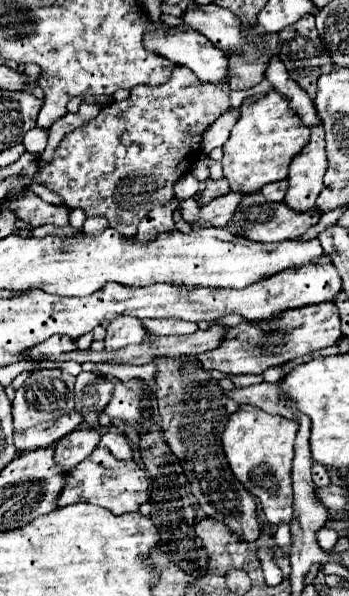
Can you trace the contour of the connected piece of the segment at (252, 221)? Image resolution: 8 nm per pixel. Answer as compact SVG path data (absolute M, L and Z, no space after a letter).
M250 194L246 196L238 210L234 212L232 220L234 224L240 226L240 232L250 238L250 240L258 240L258 242L280 242L280 240L294 240L298 236L302 236L310 226L314 226L320 220L320 212L308 210L306 214L298 214L294 210L290 210L284 202L268 202L264 200L260 194Z

